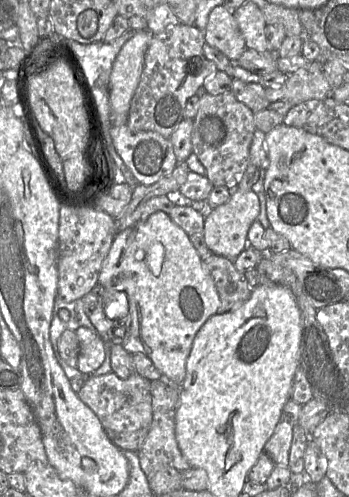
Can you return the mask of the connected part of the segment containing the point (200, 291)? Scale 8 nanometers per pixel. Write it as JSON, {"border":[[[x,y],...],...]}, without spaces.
{"border":[[[163,211],[153,213],[145,222],[116,234],[108,255],[103,261],[98,286],[125,292],[128,297],[130,330],[123,341],[130,354],[142,353],[150,358],[168,382],[182,384],[186,375],[186,361],[193,340],[203,324],[218,313],[220,297],[210,271],[190,241],[188,233]]]}

